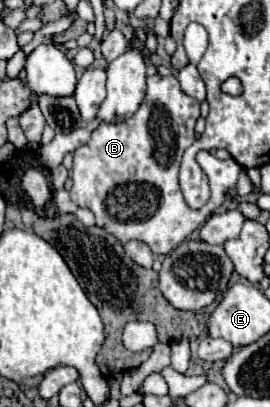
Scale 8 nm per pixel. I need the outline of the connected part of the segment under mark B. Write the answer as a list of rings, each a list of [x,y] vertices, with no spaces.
[[[150,76],[146,98],[132,118],[98,124],[90,140],[74,150],[72,202],[92,210],[96,226],[114,234],[122,244],[140,240],[146,242],[154,254],[166,256],[226,200],[242,170],[234,158],[220,160],[212,152],[199,152],[197,162],[208,176],[212,196],[200,210],[186,206],[178,182],[178,166],[184,150],[196,140],[194,124],[198,118],[200,102],[182,92],[176,76]]]

